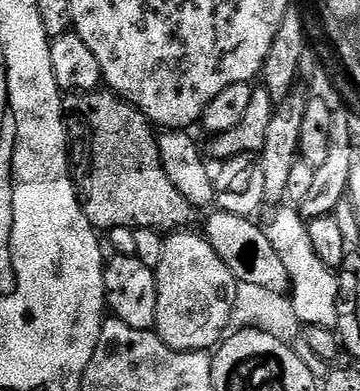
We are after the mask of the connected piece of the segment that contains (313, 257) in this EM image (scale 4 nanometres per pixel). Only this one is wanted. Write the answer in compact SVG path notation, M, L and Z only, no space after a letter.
M290 205L276 207L265 231L268 239L283 261L290 282L289 297L295 308L295 314L302 325L327 327L334 329L338 320L337 300L340 294L340 281L329 266L323 264L311 245L310 232L306 219L300 211Z

